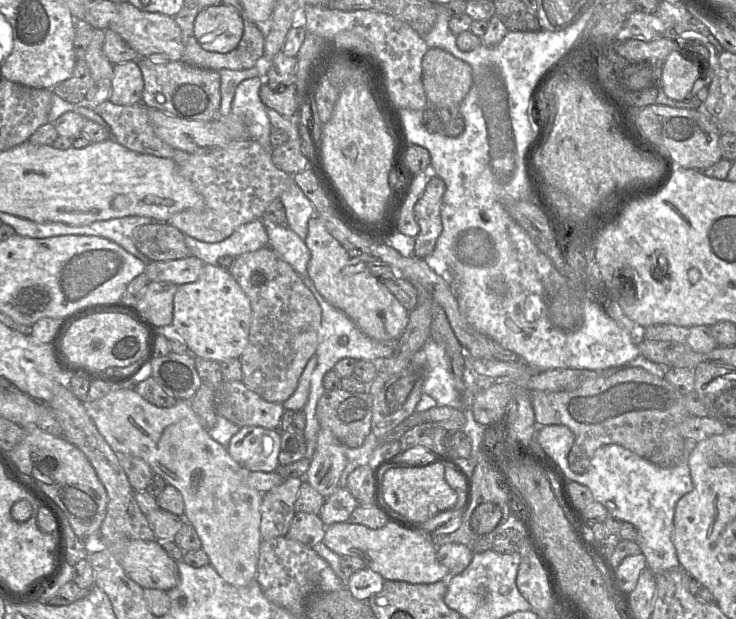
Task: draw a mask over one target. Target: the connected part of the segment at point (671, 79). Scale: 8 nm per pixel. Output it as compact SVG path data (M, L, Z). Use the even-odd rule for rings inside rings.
M672 51L667 56L662 69L661 85L663 92L672 100L682 101L689 96L699 77L703 82L704 76L700 76L700 63L698 59L686 53L681 53L681 51Z

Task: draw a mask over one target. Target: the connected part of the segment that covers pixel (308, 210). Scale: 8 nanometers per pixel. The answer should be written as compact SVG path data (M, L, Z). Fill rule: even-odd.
M292 183L279 198L285 208L287 226L305 240L308 221L316 214L313 204L295 183Z

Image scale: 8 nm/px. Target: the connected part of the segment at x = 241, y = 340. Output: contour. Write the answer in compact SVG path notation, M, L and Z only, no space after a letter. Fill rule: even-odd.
M204 264L197 281L178 286L174 295L171 326L192 355L217 362L240 358L248 344L251 323L249 298L231 274L217 265Z

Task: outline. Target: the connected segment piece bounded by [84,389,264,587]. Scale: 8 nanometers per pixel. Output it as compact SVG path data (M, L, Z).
M118 389L84 404L98 431L116 453L132 454L143 459L154 473L159 474L167 484L181 493L184 501L183 518L195 529L202 543L201 549L209 557L209 565L218 575L226 583L236 587L247 586L255 579L262 541L260 506L264 493L246 485L246 477L250 471L235 462L227 448L210 437L200 424L190 402L177 400L172 407L157 407L135 390Z

